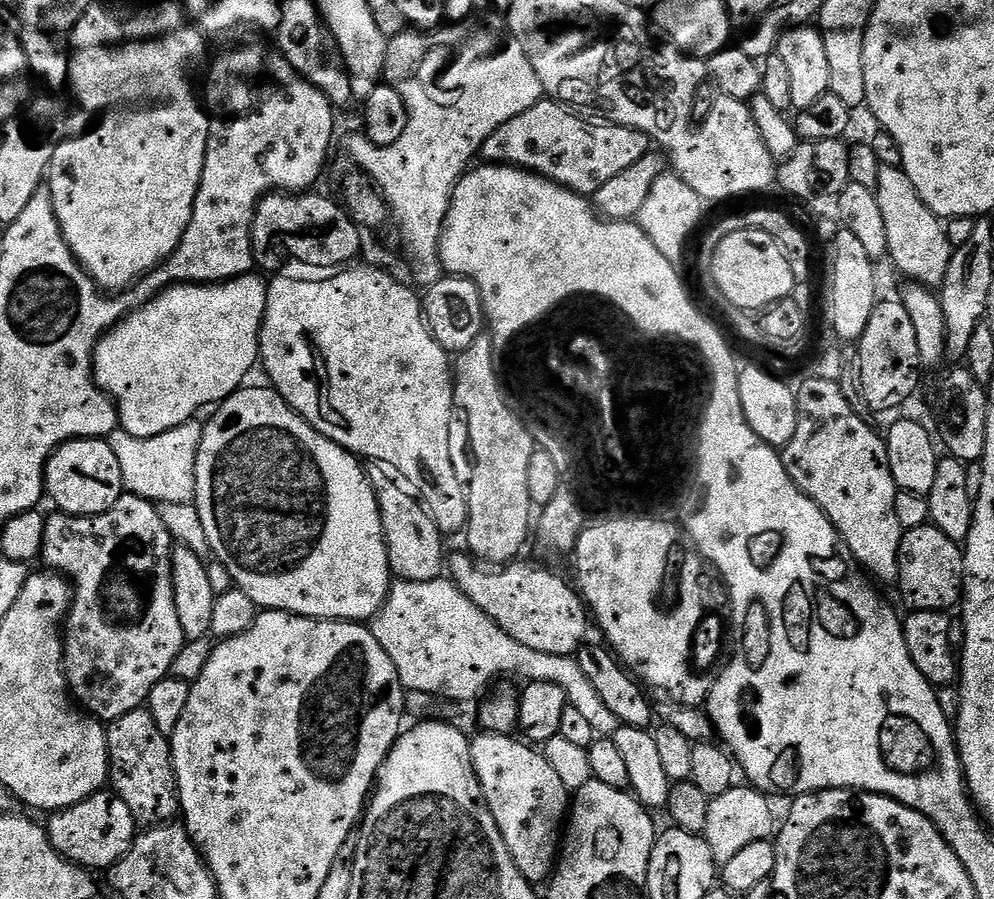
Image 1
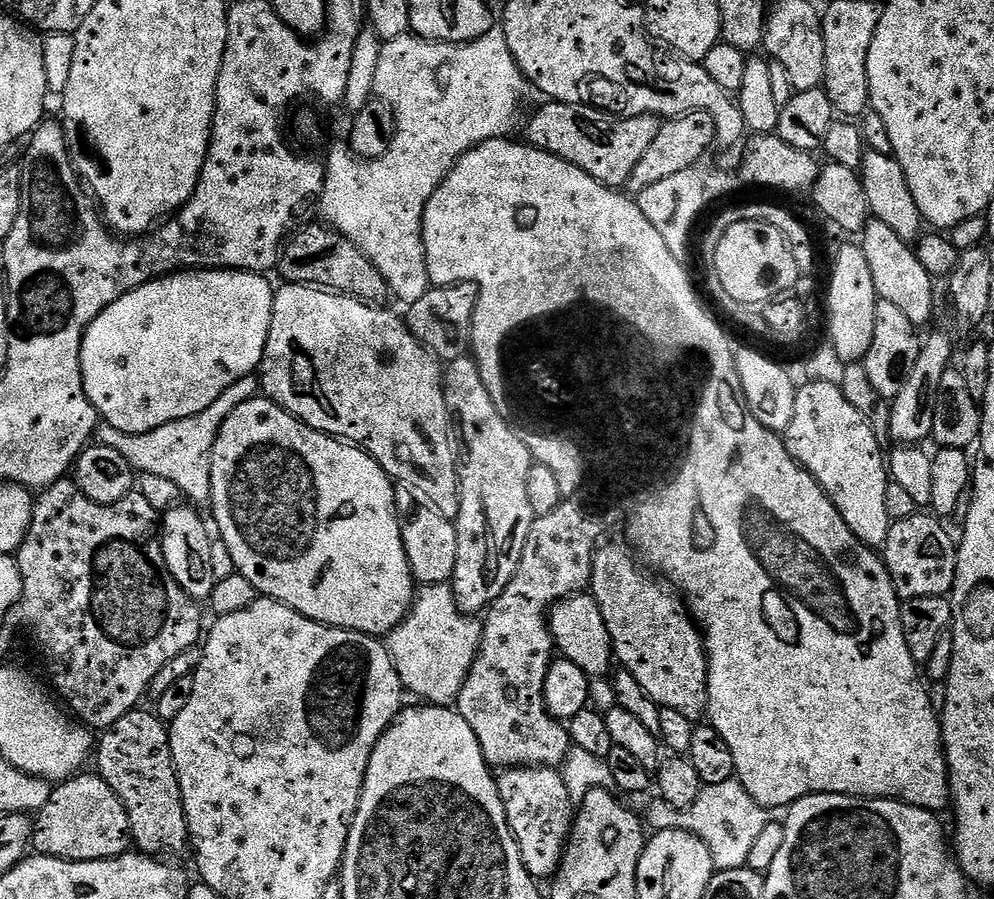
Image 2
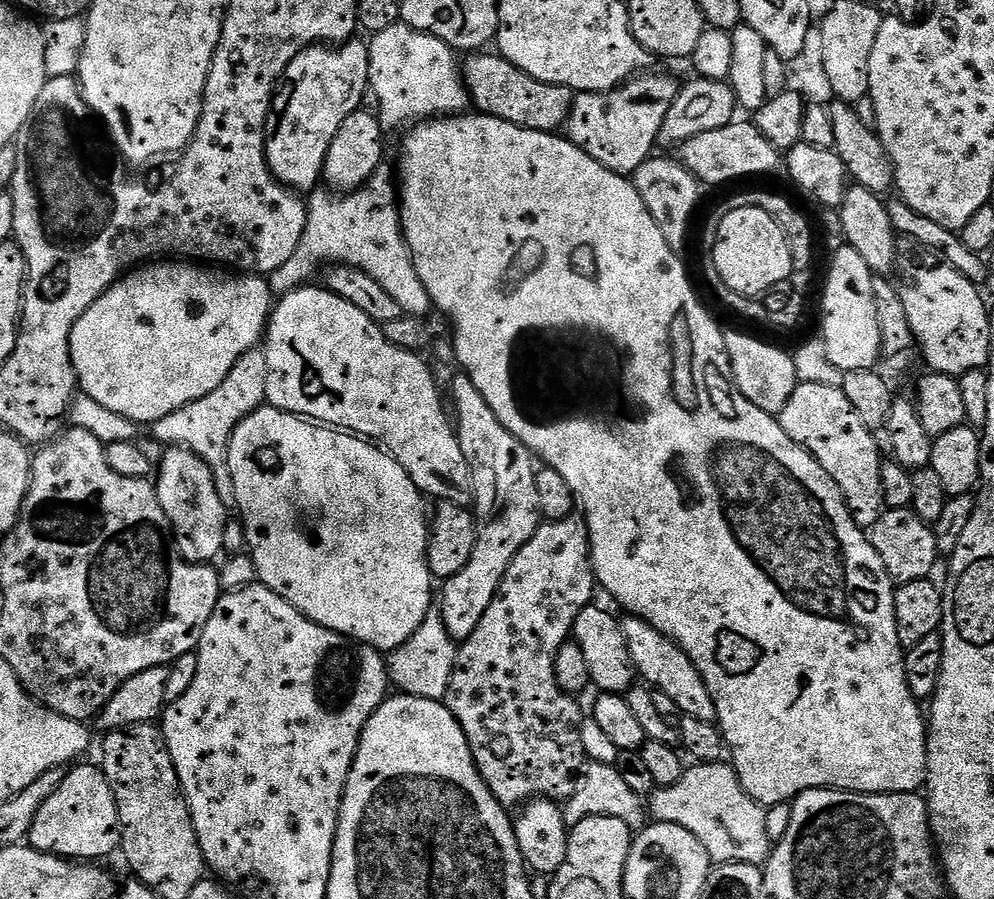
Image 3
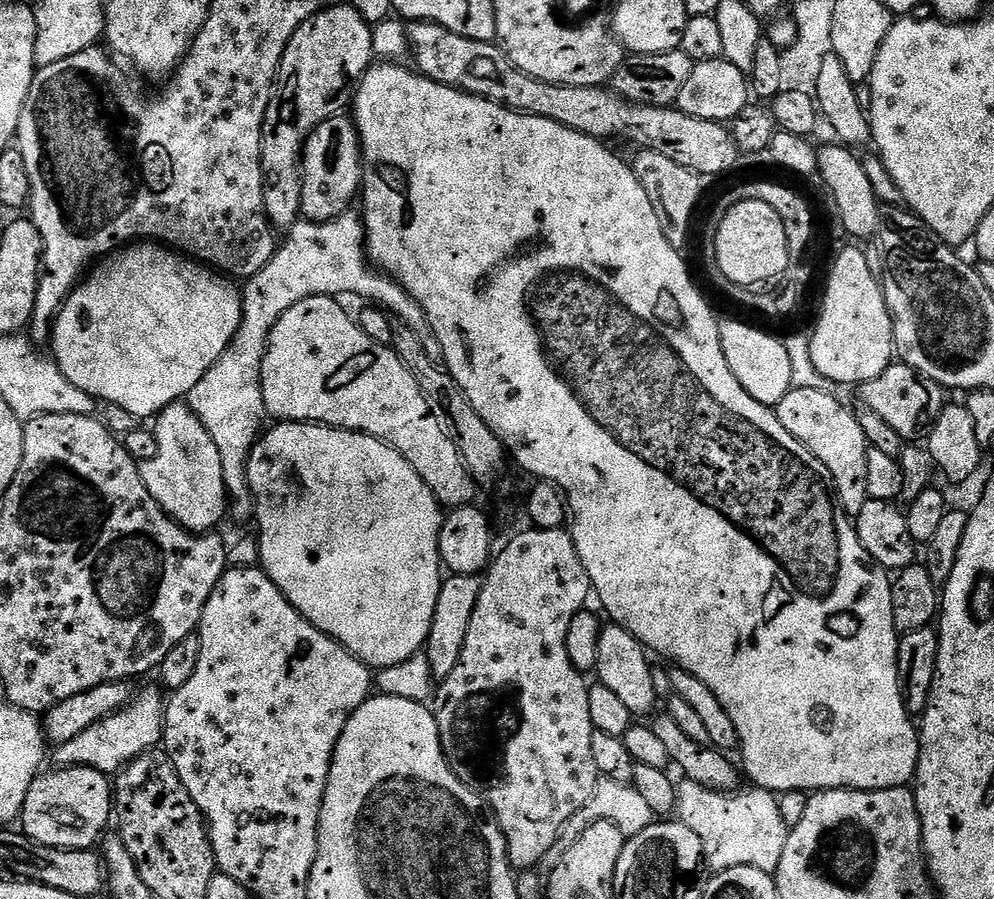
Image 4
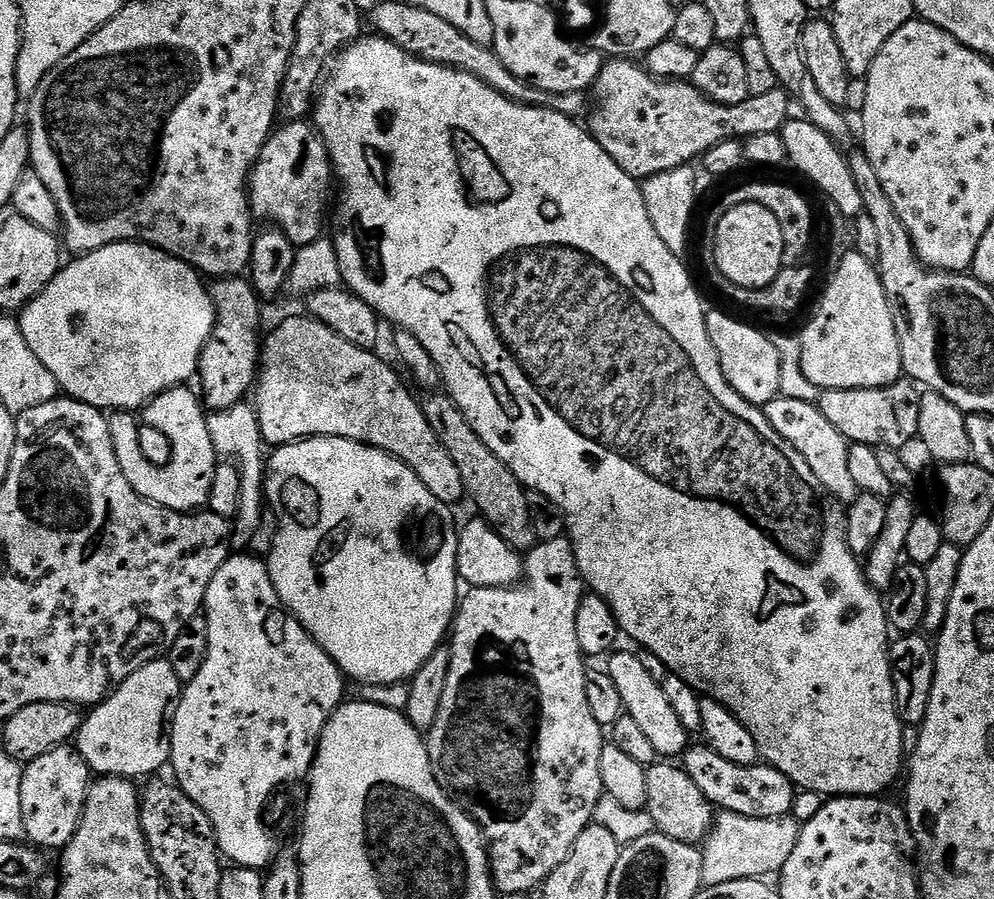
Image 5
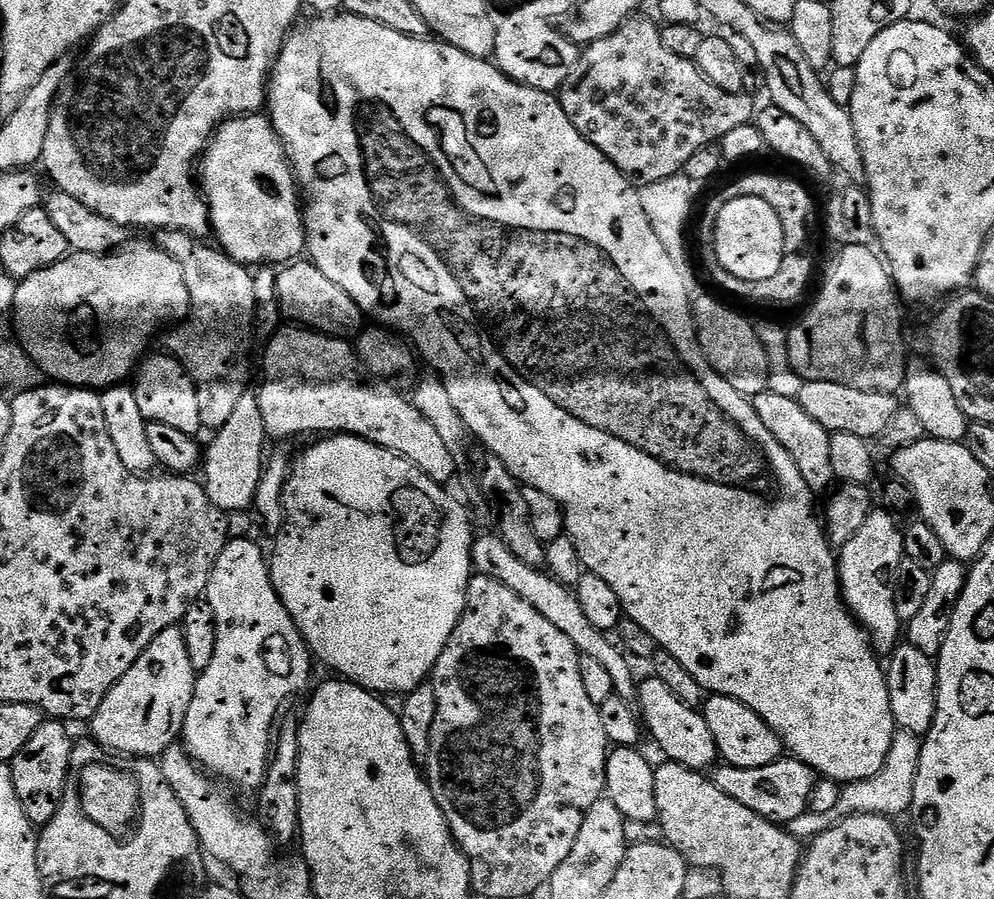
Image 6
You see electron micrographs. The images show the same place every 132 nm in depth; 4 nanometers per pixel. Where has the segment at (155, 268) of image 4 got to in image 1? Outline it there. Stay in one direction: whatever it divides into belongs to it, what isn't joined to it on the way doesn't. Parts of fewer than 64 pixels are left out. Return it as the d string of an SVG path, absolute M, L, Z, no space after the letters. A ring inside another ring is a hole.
M256 274L240 276L237 280L225 280L218 284L174 284L171 288L164 289L159 296L148 301L142 308L137 308L124 317L115 328L106 332L103 339L96 345L96 352L92 355L92 376L96 379L96 386L112 399L116 405L116 414L119 427L126 434L134 438L154 438L158 434L166 434L166 430L174 430L186 421L197 415L199 408L207 404L219 405L233 392L240 391L244 380L252 372L252 367L257 367L261 359L260 354L260 329L264 326L264 311L266 310L266 294L268 285Z

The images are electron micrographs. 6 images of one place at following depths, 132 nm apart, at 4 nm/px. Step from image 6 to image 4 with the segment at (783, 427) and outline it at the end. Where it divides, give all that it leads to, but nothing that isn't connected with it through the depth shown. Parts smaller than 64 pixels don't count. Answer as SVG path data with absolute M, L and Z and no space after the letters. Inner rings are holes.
M793 388L786 394L786 398L782 398L780 404L775 405L774 411L778 422L782 422L782 426L786 426L786 430L790 430L790 434L794 438L798 438L798 442L802 442L806 447L812 450L814 458L818 458L818 462L822 462L825 472L834 481L834 488L841 497L848 496L848 501L842 504L845 512L855 514L862 510L864 500L859 496L859 492L866 489L866 454L869 445L867 438L863 436L862 426L859 419L844 404L839 404L836 396L822 394L816 390L802 390L801 388Z

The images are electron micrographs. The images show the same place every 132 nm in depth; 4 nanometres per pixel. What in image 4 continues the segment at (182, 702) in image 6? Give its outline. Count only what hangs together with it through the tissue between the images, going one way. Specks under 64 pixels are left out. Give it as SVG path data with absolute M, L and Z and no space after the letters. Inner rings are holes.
M144 692L139 696L140 693L119 712L90 726L90 730L82 730L78 738L70 738L70 742L59 745L53 756L51 753L51 763L53 760L53 765L62 768L96 768L105 774L116 774L132 760L153 751L164 739L166 700L156 692Z

